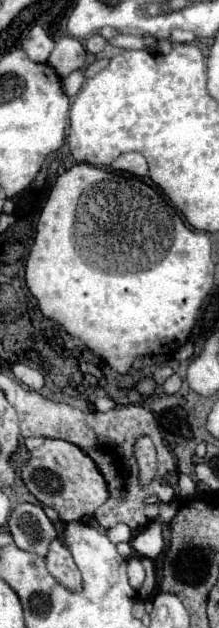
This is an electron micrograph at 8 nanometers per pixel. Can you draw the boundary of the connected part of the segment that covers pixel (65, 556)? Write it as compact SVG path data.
M55 541L55 545L51 545L49 555L45 559L49 573L67 589L71 591L81 591L83 589L83 581L81 581L81 573L79 577L75 577L75 569L71 569L71 553L67 547L61 545L61 541Z

